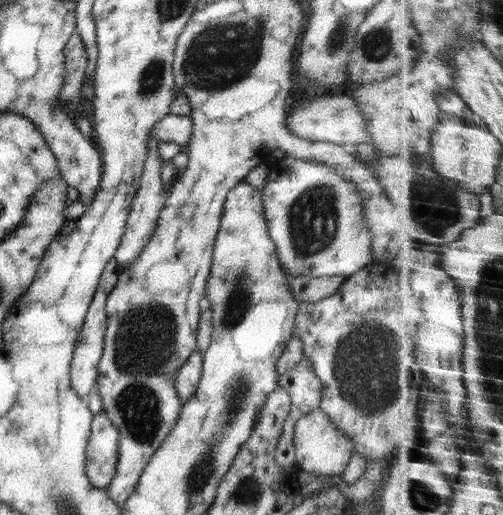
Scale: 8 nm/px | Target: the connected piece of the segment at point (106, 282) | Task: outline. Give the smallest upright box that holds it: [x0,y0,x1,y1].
[70,258,118,397]

